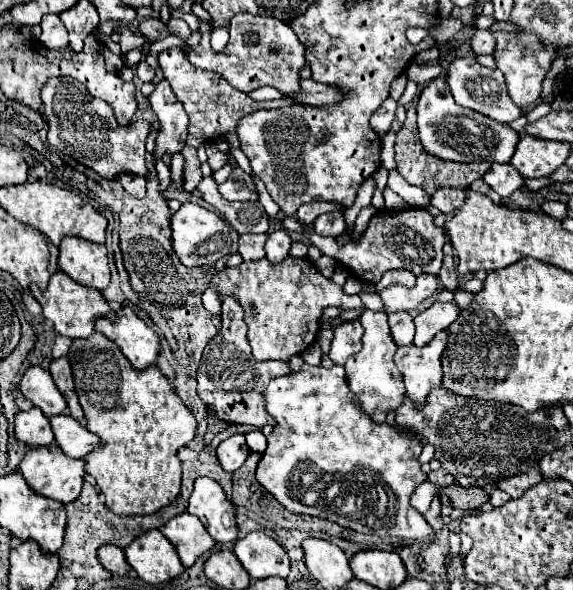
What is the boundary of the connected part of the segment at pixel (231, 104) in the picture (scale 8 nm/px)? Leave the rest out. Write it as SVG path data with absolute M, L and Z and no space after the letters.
M172 47L172 49L162 51L158 55L158 63L160 63L162 71L164 71L164 77L170 81L170 87L172 87L176 99L184 105L184 109L186 109L186 113L190 117L188 131L192 135L202 135L202 137L206 137L210 141L222 139L228 133L236 133L238 121L244 115L248 115L248 113L252 113L256 109L276 109L276 107L282 107L282 105L296 103L294 99L288 99L288 97L282 97L278 101L254 101L246 93L236 91L234 87L230 87L228 81L222 79L220 75L210 73L210 71L202 71L202 69L190 65L188 59L186 59L186 53L180 47Z

